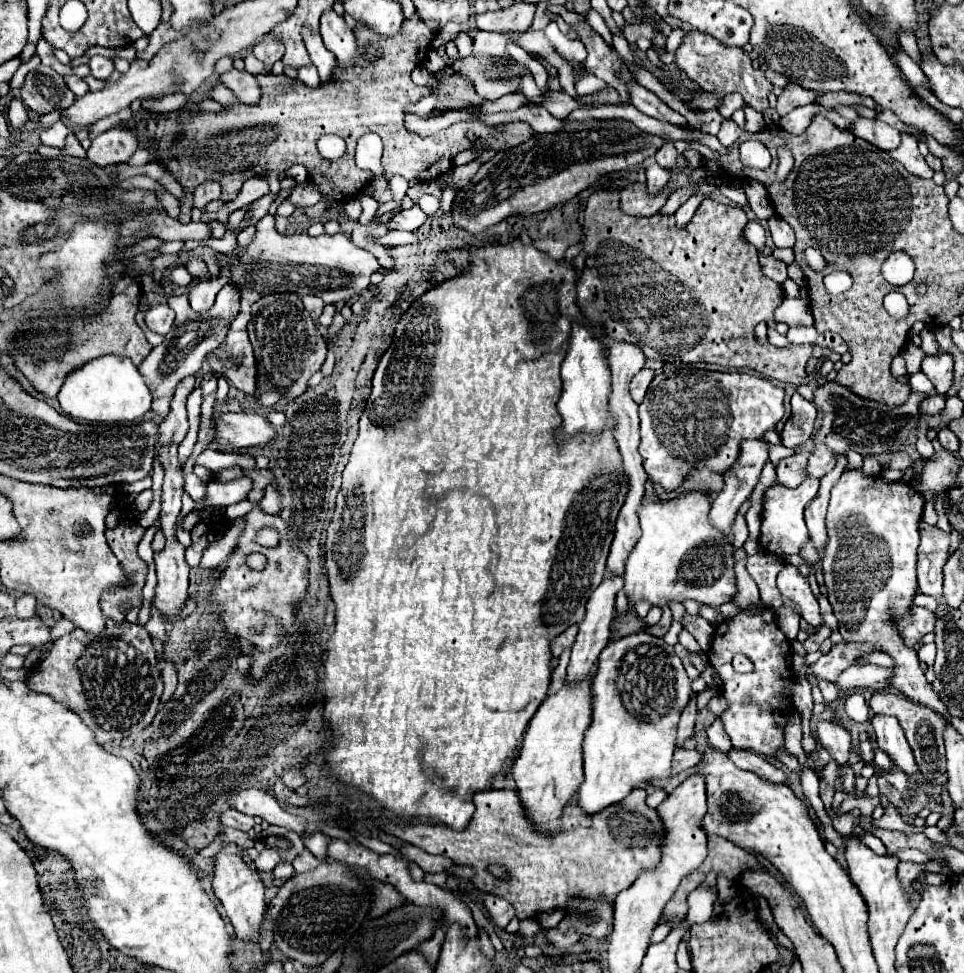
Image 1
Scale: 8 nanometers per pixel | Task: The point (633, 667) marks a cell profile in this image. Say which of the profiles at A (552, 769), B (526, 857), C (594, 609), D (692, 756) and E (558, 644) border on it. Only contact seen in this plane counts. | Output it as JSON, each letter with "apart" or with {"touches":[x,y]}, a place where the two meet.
{"A":{"touches":[583,737]},"B":{"touches":[606,806]},"C":{"touches":[600,652]},"D":{"touches":[671,761]},"E":"apart"}

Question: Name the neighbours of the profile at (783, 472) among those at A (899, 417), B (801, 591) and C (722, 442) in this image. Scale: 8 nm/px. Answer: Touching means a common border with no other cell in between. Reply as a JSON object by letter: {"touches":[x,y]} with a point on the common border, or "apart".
{"A":{"touches":[806,465]},"B":"apart","C":"apart"}

